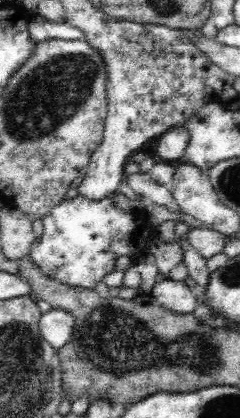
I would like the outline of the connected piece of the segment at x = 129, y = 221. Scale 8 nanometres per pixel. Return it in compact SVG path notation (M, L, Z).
M115 193L101 200L88 200L79 194L54 206L42 218L43 234L33 242L30 248L28 256L34 266L38 266L42 274L46 274L49 279L61 282L61 284L95 290L97 284L115 272L116 261L120 257L127 257L136 262L141 257L149 255L154 246L153 240L158 237L158 230L148 223L142 212L117 207L114 196Z

